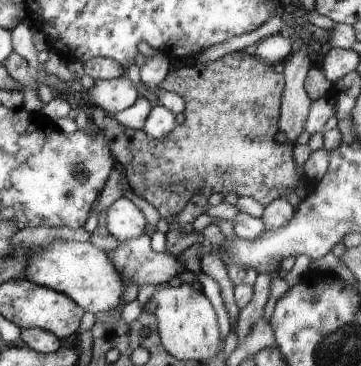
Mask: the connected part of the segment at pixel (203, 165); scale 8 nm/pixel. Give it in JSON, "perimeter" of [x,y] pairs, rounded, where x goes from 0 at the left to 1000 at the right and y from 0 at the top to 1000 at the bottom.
{"perimeter":[[[673,134],[598,164],[476,191],[440,227],[440,238],[499,257],[512,270],[512,331],[443,380],[410,374],[399,355],[374,355],[321,333],[316,320],[283,306],[280,292],[266,287],[241,301],[252,347],[291,369],[313,437],[346,475],[371,533],[424,560],[482,634],[501,626],[482,609],[482,590],[504,579],[543,530],[576,541],[590,527],[618,536],[648,525],[659,538],[701,538],[737,566],[762,544],[795,538],[806,516],[848,492],[839,456],[814,451],[809,407],[817,396],[770,396],[759,383],[759,369],[773,358],[767,336],[781,251],[792,249],[792,210],[787,199],[762,194],[759,180],[759,172],[693,150]]]}

